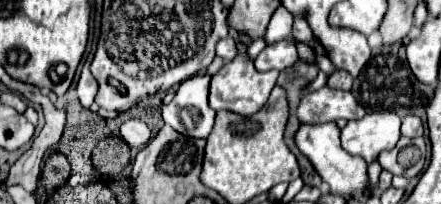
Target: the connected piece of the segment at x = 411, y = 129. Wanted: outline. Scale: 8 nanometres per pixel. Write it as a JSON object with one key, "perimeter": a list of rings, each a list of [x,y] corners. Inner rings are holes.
{"perimeter":[[[408,115],[404,121],[402,121],[402,135],[404,137],[420,137],[424,133],[422,129],[422,121],[414,115]]]}

